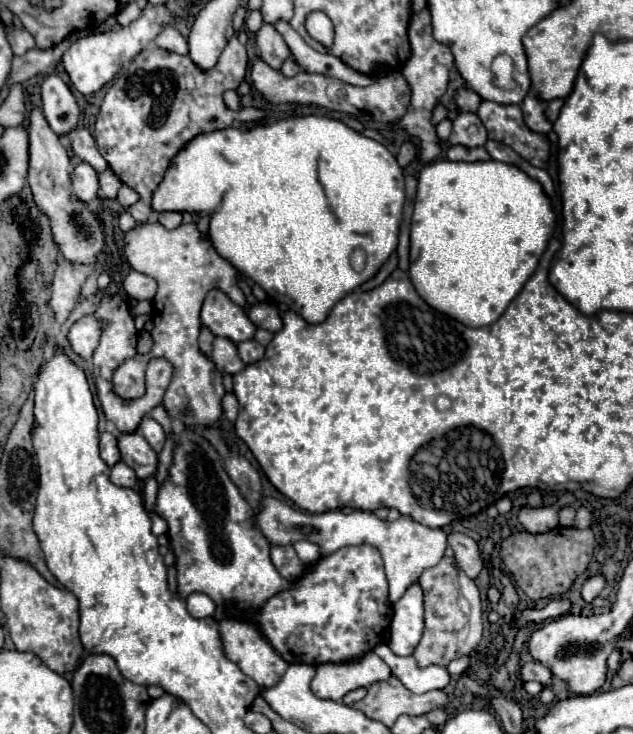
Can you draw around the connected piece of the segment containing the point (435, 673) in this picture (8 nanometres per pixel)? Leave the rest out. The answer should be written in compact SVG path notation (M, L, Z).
M386 644L374 646L374 652L390 666L392 674L412 692L430 692L438 688L446 688L450 682L450 674L442 666L426 666L420 668L412 656L394 656L394 652Z

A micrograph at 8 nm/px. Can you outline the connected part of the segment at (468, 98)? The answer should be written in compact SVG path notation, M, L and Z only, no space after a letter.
M458 88L454 92L454 102L458 104L458 108L462 112L476 112L478 104L482 102L482 98L472 88Z

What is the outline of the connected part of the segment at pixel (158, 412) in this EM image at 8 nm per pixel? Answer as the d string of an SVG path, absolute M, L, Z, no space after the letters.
M156 406L154 410L152 410L152 414L150 414L156 422L160 422L162 426L164 426L164 430L166 430L166 434L172 434L172 424L170 424L170 416L166 414L166 410L162 408L162 406Z

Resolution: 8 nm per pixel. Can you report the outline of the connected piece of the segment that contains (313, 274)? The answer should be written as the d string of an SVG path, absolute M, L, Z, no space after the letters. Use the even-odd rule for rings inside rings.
M288 116L272 124L256 124L252 130L242 128L224 128L216 132L208 132L202 136L196 136L174 156L170 162L170 168L166 170L166 176L162 178L162 184L154 190L152 196L152 210L156 212L196 212L196 214L208 214L210 216L210 242L214 244L218 256L224 260L230 260L238 272L242 272L246 278L252 278L256 284L260 284L270 298L276 302L286 304L292 312L298 312L308 324L320 324L326 320L332 306L342 300L348 292L364 284L368 278L372 278L378 268L388 260L388 256L398 246L400 220L402 220L404 207L404 174L398 166L392 152L382 146L380 142L362 136L360 132L346 126L342 120L326 118L326 116Z

